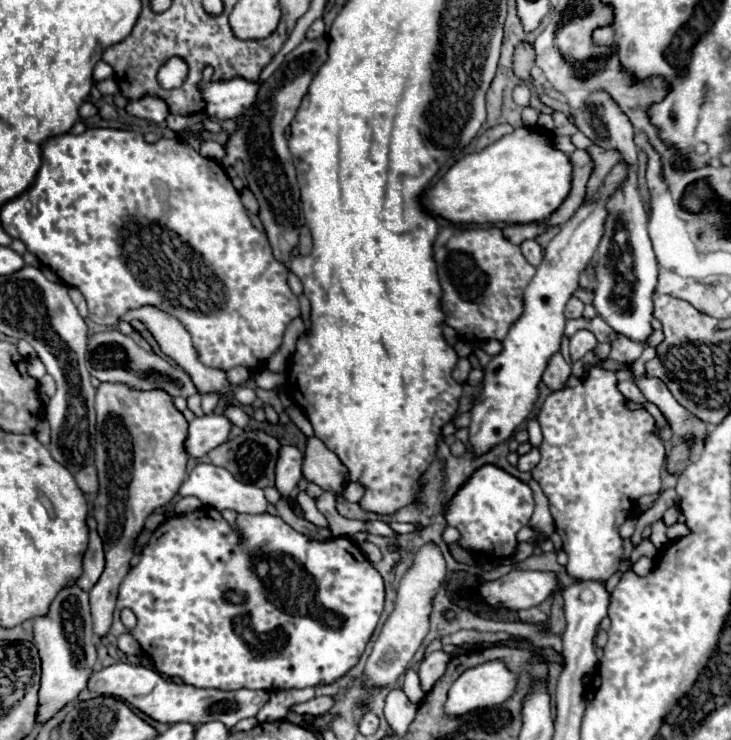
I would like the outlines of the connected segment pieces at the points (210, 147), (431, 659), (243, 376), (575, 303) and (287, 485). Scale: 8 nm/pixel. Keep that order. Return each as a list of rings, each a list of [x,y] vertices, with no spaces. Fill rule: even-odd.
[[[208,140],[208,142],[204,142],[204,144],[202,144],[202,150],[200,150],[200,154],[202,154],[204,158],[212,158],[212,160],[220,162],[220,160],[226,156],[226,148],[224,148],[222,144],[218,144],[218,142],[212,142],[212,140]]]
[[[436,650],[436,652],[430,652],[422,664],[420,664],[420,682],[422,682],[422,690],[428,692],[428,688],[432,688],[432,684],[436,684],[436,680],[440,680],[440,676],[444,674],[446,670],[446,664],[450,660],[450,654],[446,654],[444,650]]]
[[[232,368],[232,370],[226,372],[226,380],[228,380],[230,384],[242,384],[242,382],[246,382],[250,376],[252,376],[252,372],[250,372],[248,368]]]
[[[572,296],[566,304],[566,318],[580,318],[582,310],[584,310],[584,304],[576,296]]]
[[[282,446],[280,460],[276,464],[276,488],[282,496],[296,488],[302,478],[302,452],[296,446]]]

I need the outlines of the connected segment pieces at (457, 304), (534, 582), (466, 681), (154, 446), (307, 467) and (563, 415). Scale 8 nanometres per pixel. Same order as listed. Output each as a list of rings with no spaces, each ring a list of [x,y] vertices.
[[[446,226],[440,228],[434,240],[434,260],[438,266],[438,276],[442,284],[442,310],[446,314],[446,324],[452,326],[458,334],[472,334],[476,340],[504,340],[508,328],[518,320],[522,312],[522,294],[536,268],[532,268],[520,248],[508,242],[498,228],[456,228]]]
[[[512,570],[508,574],[508,580],[484,584],[484,600],[488,600],[488,604],[506,606],[510,610],[522,610],[542,604],[558,590],[560,580],[556,572]]]
[[[494,660],[492,664],[480,664],[480,668],[470,668],[452,684],[446,712],[448,716],[456,716],[502,704],[512,696],[514,686],[516,676],[504,668],[504,662]]]
[[[102,382],[96,390],[94,408],[98,416],[96,468],[100,478],[100,490],[94,500],[94,518],[98,522],[98,534],[104,542],[106,568],[90,590],[90,610],[94,636],[104,638],[112,626],[118,586],[130,570],[134,544],[146,518],[158,506],[166,506],[174,498],[186,476],[188,452],[184,442],[188,436],[188,422],[174,406],[172,396],[160,388],[134,390],[126,384]]]
[[[308,438],[304,454],[304,478],[318,484],[322,490],[342,494],[348,484],[348,468],[340,458],[318,438]]]
[[[592,368],[588,378],[584,378],[578,386],[566,388],[564,392],[552,392],[538,414],[544,440],[540,444],[540,462],[532,470],[532,478],[540,484],[550,502],[556,532],[560,534],[564,552],[568,554],[566,570],[578,580],[608,580],[616,572],[622,560],[620,524],[628,518],[640,496],[658,494],[662,490],[660,474],[666,450],[654,432],[656,422],[642,408],[630,410],[616,382],[616,372]]]

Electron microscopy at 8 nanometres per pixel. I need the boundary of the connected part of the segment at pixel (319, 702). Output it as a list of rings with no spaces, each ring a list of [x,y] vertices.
[[[322,696],[322,698],[312,698],[310,702],[304,702],[304,704],[296,704],[296,706],[290,708],[290,712],[294,712],[294,714],[310,712],[310,714],[314,714],[314,716],[320,716],[320,714],[324,714],[332,704],[334,704],[334,698]]]

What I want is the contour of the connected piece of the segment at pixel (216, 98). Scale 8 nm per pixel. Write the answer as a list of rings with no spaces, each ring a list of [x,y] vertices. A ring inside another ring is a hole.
[[[240,76],[224,82],[202,80],[208,116],[218,120],[242,116],[256,100],[260,87],[258,82],[250,82]]]

